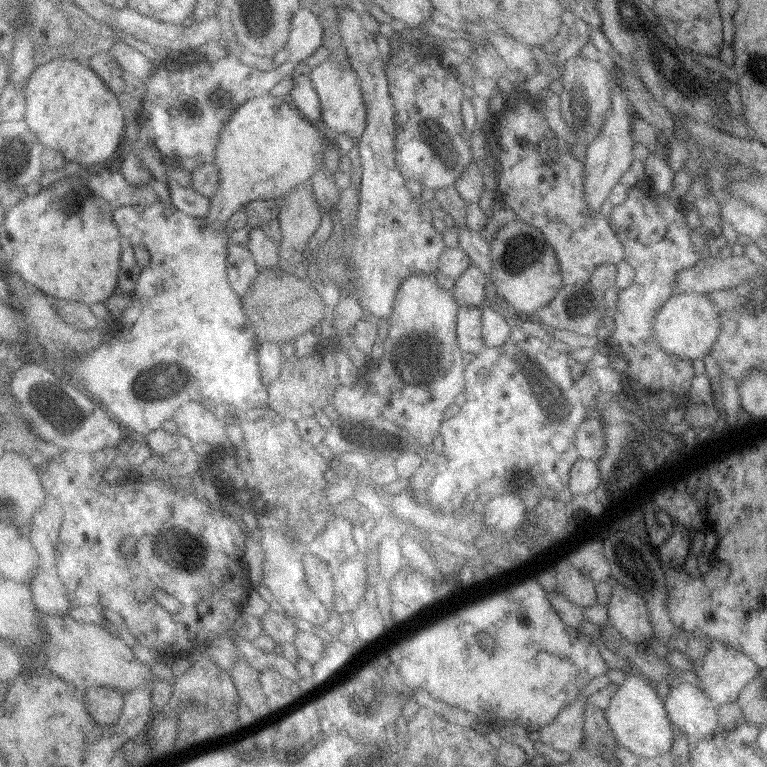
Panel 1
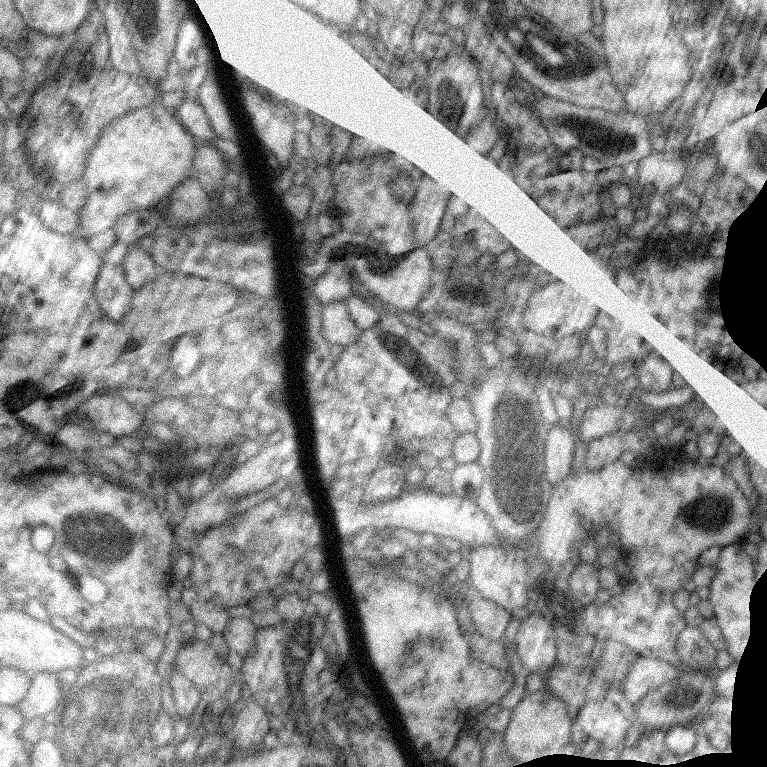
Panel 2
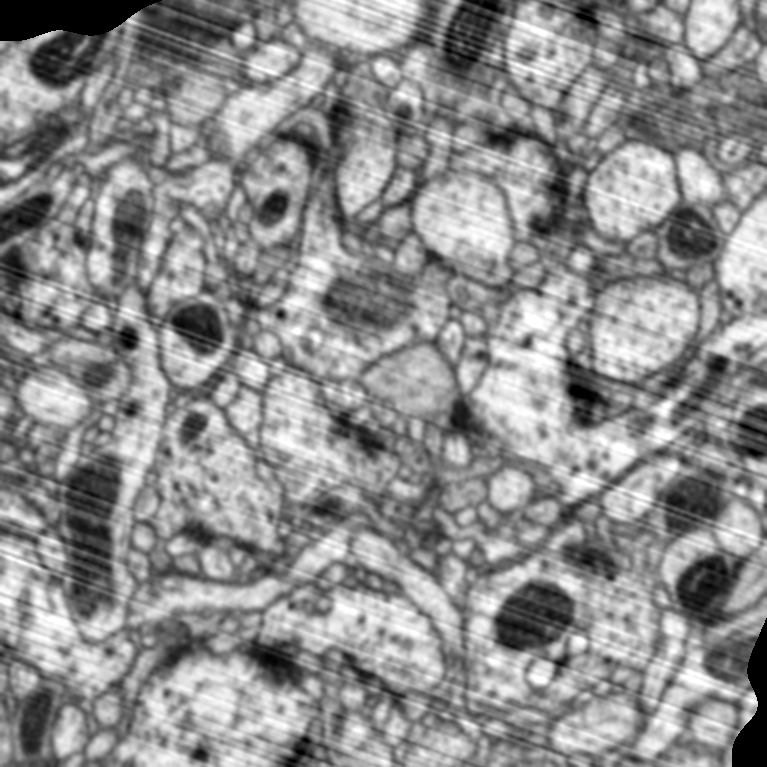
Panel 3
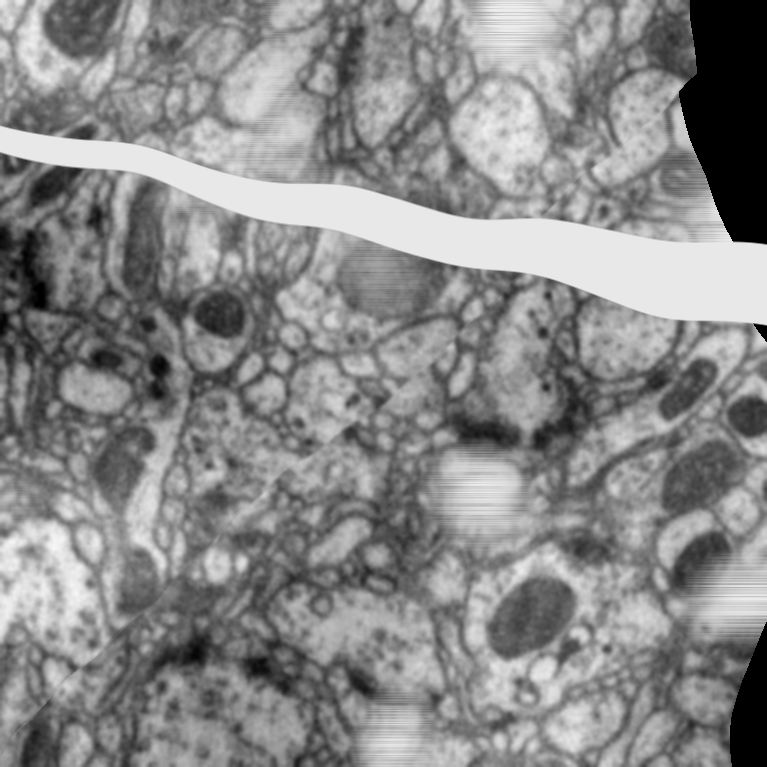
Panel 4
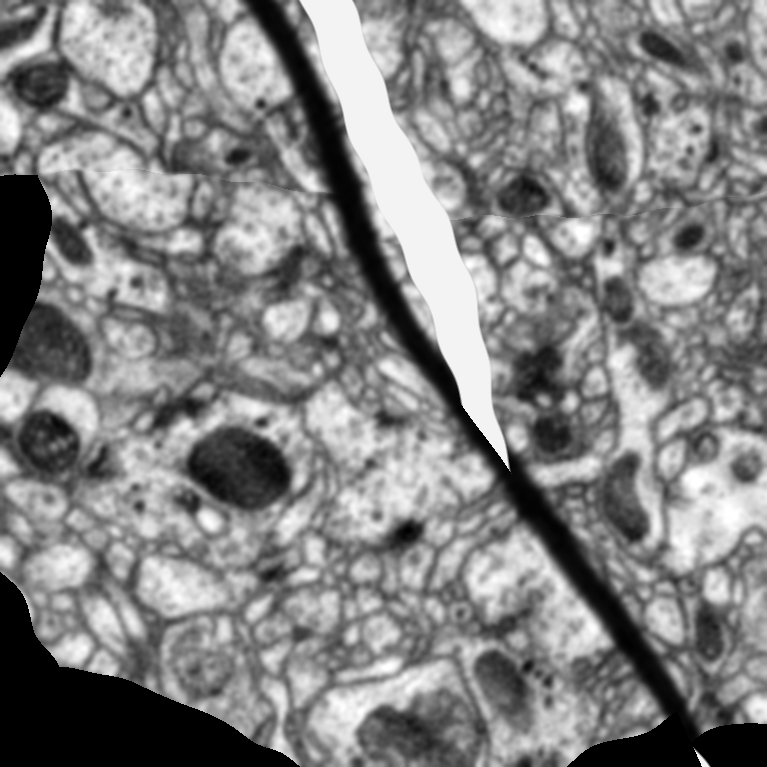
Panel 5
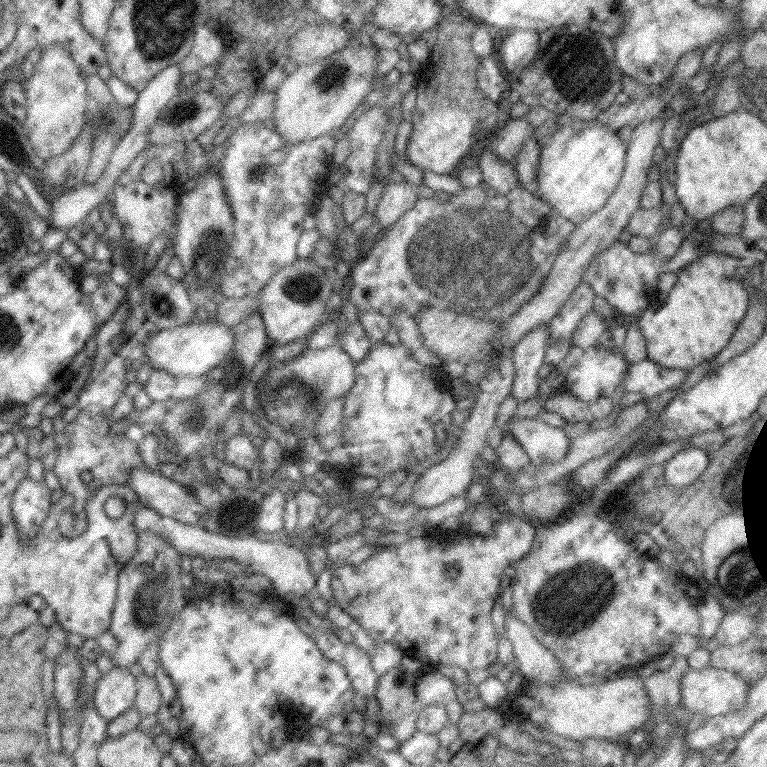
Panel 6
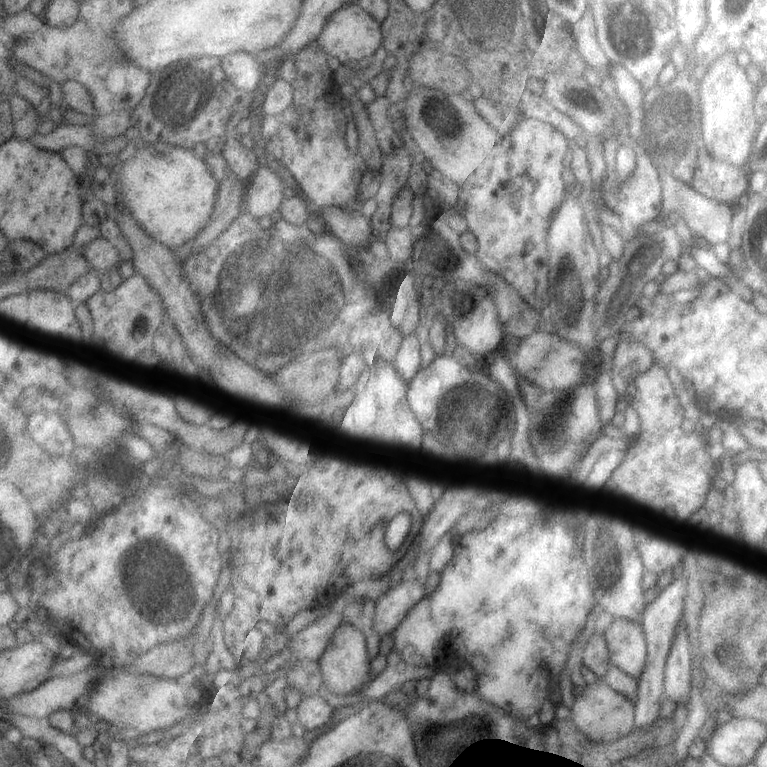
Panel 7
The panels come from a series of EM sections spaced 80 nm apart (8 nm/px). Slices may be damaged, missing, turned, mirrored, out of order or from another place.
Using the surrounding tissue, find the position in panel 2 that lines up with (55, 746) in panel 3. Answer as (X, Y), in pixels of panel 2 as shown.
(551, 662)

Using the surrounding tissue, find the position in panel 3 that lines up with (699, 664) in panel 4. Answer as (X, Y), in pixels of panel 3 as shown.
(696, 680)

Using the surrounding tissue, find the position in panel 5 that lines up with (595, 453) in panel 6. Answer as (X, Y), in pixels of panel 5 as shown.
(240, 320)

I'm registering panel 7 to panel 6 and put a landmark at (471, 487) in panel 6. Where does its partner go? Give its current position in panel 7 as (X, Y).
(264, 451)

